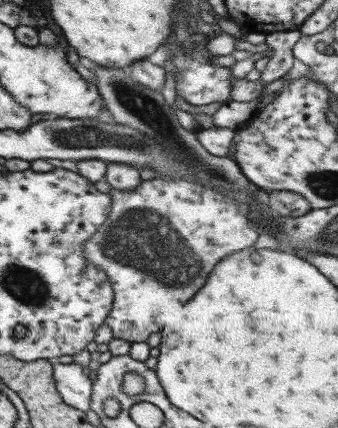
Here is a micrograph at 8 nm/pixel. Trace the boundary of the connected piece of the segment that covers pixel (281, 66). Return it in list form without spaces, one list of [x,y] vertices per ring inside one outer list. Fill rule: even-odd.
[[[300,30],[266,34],[266,44],[272,49],[273,54],[264,67],[264,73],[261,74],[262,83],[271,83],[292,71],[295,58],[292,49],[302,34]]]

